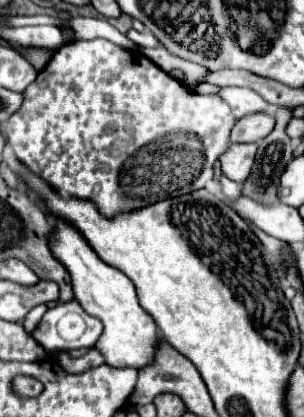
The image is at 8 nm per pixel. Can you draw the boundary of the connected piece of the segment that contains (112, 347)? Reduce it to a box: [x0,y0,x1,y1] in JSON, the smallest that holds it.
[51,222,161,368]

